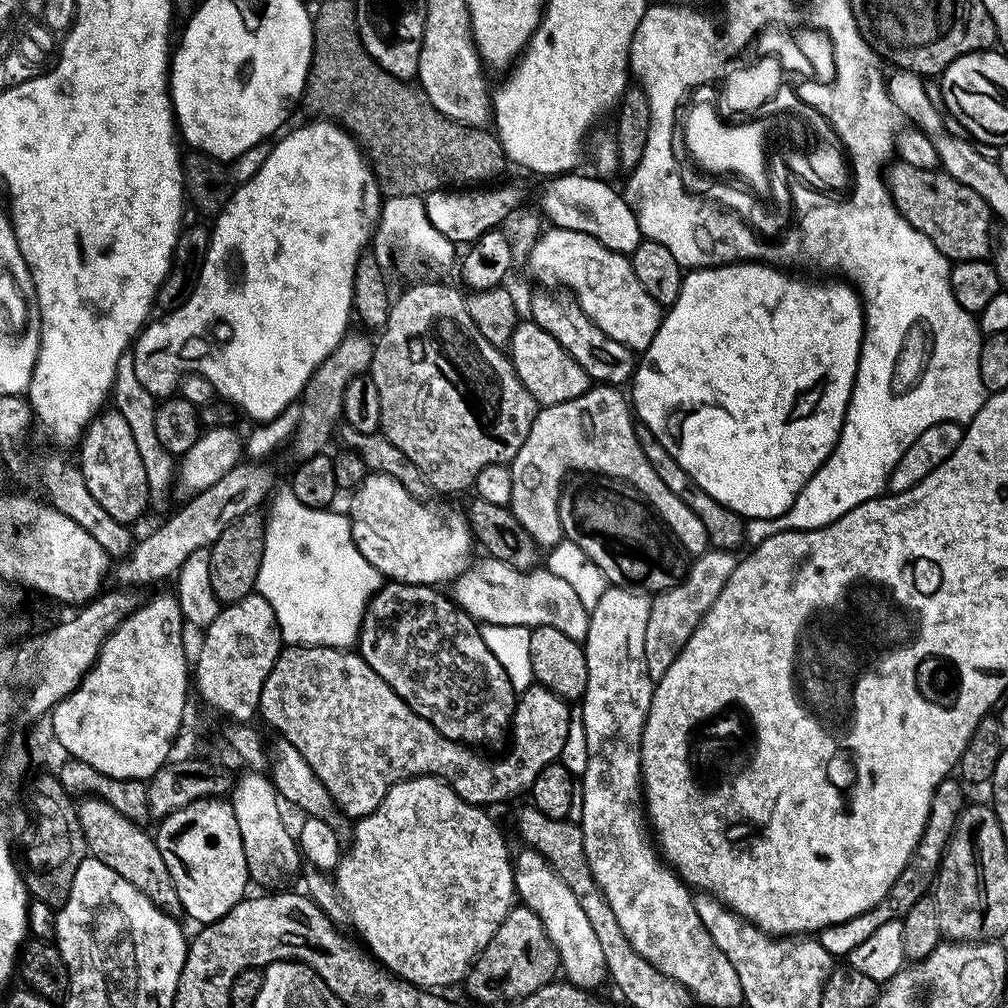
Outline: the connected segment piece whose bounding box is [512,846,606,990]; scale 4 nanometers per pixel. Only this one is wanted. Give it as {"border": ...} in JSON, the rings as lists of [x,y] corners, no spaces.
{"border":[[[524,846],[521,849],[520,853],[515,853],[512,865],[519,903],[534,910],[542,926],[546,926],[546,934],[560,955],[563,979],[585,990],[595,989],[595,984],[606,980],[605,964],[598,936],[590,926],[590,918],[586,916],[582,902],[555,872],[547,857],[531,847]]]}

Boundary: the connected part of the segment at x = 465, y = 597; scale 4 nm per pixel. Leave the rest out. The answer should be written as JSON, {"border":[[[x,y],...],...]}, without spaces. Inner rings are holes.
{"border":[[[483,559],[465,568],[450,584],[451,599],[467,616],[481,625],[522,626],[530,629],[540,624],[554,626],[554,630],[562,630],[566,638],[584,641],[590,609],[582,606],[578,594],[574,594],[573,588],[563,578],[558,578],[558,574],[549,572],[544,566],[525,570],[501,560]]]}

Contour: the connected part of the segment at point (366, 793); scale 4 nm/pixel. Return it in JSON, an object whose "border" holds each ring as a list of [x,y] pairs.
{"border":[[[288,646],[288,647],[285,647],[283,651],[281,651],[280,657],[278,657],[278,659],[274,662],[274,666],[270,670],[270,674],[268,675],[268,677],[266,678],[266,682],[262,686],[262,694],[260,695],[260,707],[258,709],[258,712],[261,717],[264,715],[265,718],[268,719],[269,722],[272,723],[273,726],[276,727],[278,731],[280,731],[277,733],[279,733],[279,735],[283,737],[283,739],[290,741],[290,743],[294,747],[296,747],[296,749],[301,754],[303,754],[303,756],[306,758],[306,762],[310,762],[310,766],[314,770],[314,774],[318,774],[318,778],[326,786],[326,790],[330,790],[330,794],[334,797],[334,799],[336,799],[337,804],[339,804],[340,806],[341,812],[347,814],[352,818],[359,818],[361,816],[370,815],[370,813],[372,813],[373,810],[380,805],[380,803],[382,802],[382,798],[385,796],[385,794],[387,794],[389,788],[391,788],[392,785],[399,782],[399,780],[407,780],[409,776],[438,776],[440,777],[440,779],[445,780],[446,783],[450,785],[452,789],[456,793],[458,793],[458,795],[460,795],[463,800],[465,800],[466,802],[470,802],[471,804],[478,804],[481,806],[489,806],[488,804],[496,804],[499,802],[499,800],[508,800],[511,798],[511,796],[522,795],[523,792],[525,795],[525,793],[527,793],[529,789],[531,789],[532,783],[534,782],[534,778],[538,778],[538,774],[542,774],[542,770],[546,766],[550,766],[551,764],[557,763],[557,761],[559,761],[561,757],[563,757],[560,755],[562,755],[564,752],[564,743],[567,742],[568,731],[570,731],[572,728],[572,716],[570,713],[568,713],[568,708],[570,708],[569,701],[563,700],[561,696],[559,696],[558,694],[550,691],[548,688],[542,687],[541,684],[537,684],[535,682],[531,684],[530,687],[526,689],[526,691],[524,691],[524,693],[522,694],[522,712],[523,712],[523,708],[524,708],[524,721],[522,721],[520,725],[518,725],[519,723],[517,723],[515,727],[511,729],[511,732],[510,732],[510,741],[512,740],[512,749],[510,749],[509,752],[505,754],[505,756],[498,757],[497,760],[494,761],[493,764],[491,764],[491,762],[488,761],[487,758],[484,757],[482,753],[480,753],[483,751],[477,750],[475,747],[469,746],[467,744],[462,744],[458,740],[451,740],[450,738],[446,738],[445,736],[442,736],[439,730],[437,730],[430,722],[426,722],[426,718],[422,718],[420,715],[418,715],[418,713],[414,711],[414,709],[412,709],[404,699],[401,698],[401,696],[399,696],[398,694],[394,694],[394,690],[391,688],[391,686],[389,686],[387,682],[384,681],[382,678],[378,678],[378,674],[374,674],[374,670],[372,669],[372,667],[370,667],[367,664],[367,662],[365,662],[365,660],[361,656],[359,656],[355,651],[345,650],[343,648],[322,648],[319,646]]]}

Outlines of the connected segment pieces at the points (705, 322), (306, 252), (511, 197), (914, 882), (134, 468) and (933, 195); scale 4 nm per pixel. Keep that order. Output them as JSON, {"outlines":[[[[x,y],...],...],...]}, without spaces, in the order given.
{"outlines":[[[[737,262],[734,264],[717,264],[715,268],[691,269],[684,277],[678,298],[663,313],[660,325],[650,342],[650,346],[644,349],[639,357],[635,373],[630,381],[630,389],[632,388],[632,392],[630,391],[630,404],[634,409],[635,415],[638,417],[639,423],[645,424],[650,430],[654,430],[654,438],[658,438],[658,442],[662,442],[662,446],[666,446],[666,450],[670,450],[670,454],[676,457],[678,466],[682,466],[682,470],[686,470],[686,474],[690,474],[690,478],[694,478],[694,482],[698,482],[698,486],[702,486],[702,490],[706,490],[706,494],[710,494],[710,498],[718,498],[718,502],[722,502],[730,510],[734,510],[739,516],[745,517],[748,520],[769,520],[775,516],[780,516],[786,510],[790,510],[790,506],[794,502],[794,498],[798,498],[802,486],[806,486],[806,482],[810,482],[812,475],[822,467],[828,455],[834,450],[844,425],[844,419],[846,418],[846,410],[848,409],[850,394],[854,386],[854,378],[858,370],[858,358],[860,357],[860,347],[864,337],[864,306],[862,297],[851,283],[819,284],[816,280],[803,280],[800,276],[791,276],[790,273],[783,272],[780,268],[771,268],[770,265],[764,263]]],[[[316,118],[311,122],[313,124],[304,124],[293,132],[285,131],[272,144],[266,162],[262,162],[262,170],[258,170],[258,174],[254,174],[250,182],[239,185],[229,195],[227,204],[220,211],[219,216],[215,217],[213,224],[216,225],[211,225],[208,253],[190,298],[186,298],[186,302],[178,306],[178,310],[163,313],[159,317],[161,320],[149,319],[148,323],[140,329],[140,335],[136,337],[134,347],[131,349],[134,358],[134,374],[138,374],[138,382],[142,382],[142,386],[146,386],[146,390],[150,390],[152,396],[167,398],[173,395],[182,377],[189,372],[206,378],[206,382],[212,384],[213,393],[233,409],[241,408],[250,419],[256,420],[255,422],[267,422],[280,414],[287,404],[301,399],[304,387],[314,374],[314,370],[344,340],[349,331],[348,319],[352,320],[354,316],[352,295],[355,267],[358,266],[360,256],[369,247],[367,246],[368,220],[364,217],[364,187],[368,183],[370,185],[373,183],[374,172],[351,132],[331,120]]],[[[514,184],[475,188],[440,189],[424,198],[424,216],[455,244],[469,244],[486,232],[503,225],[506,215],[523,203],[522,192]]],[[[956,778],[938,782],[938,790],[934,790],[934,798],[930,798],[930,814],[926,818],[922,838],[914,846],[902,874],[898,874],[894,886],[890,886],[890,890],[886,894],[886,898],[882,898],[882,902],[870,906],[870,910],[866,910],[846,922],[838,922],[820,929],[819,942],[833,958],[847,958],[850,950],[854,950],[854,946],[859,946],[865,938],[870,938],[870,934],[874,934],[874,930],[878,930],[878,926],[886,926],[886,922],[900,920],[906,914],[906,910],[910,910],[910,906],[914,906],[914,902],[922,899],[933,887],[936,875],[940,873],[940,863],[944,852],[954,834],[954,826],[958,822],[961,810],[966,807],[963,787],[965,788],[965,785]]],[[[115,410],[101,411],[88,423],[88,431],[80,437],[78,451],[78,467],[95,501],[118,523],[131,525],[131,520],[143,514],[150,489],[146,482],[146,466],[142,466],[142,458],[126,418],[122,418],[122,414]]],[[[903,162],[893,163],[887,169],[886,183],[892,201],[906,222],[910,222],[914,230],[926,234],[949,261],[983,260],[989,255],[994,217],[982,194],[974,194],[970,186],[962,186],[958,178],[939,167],[919,168]]]]}

